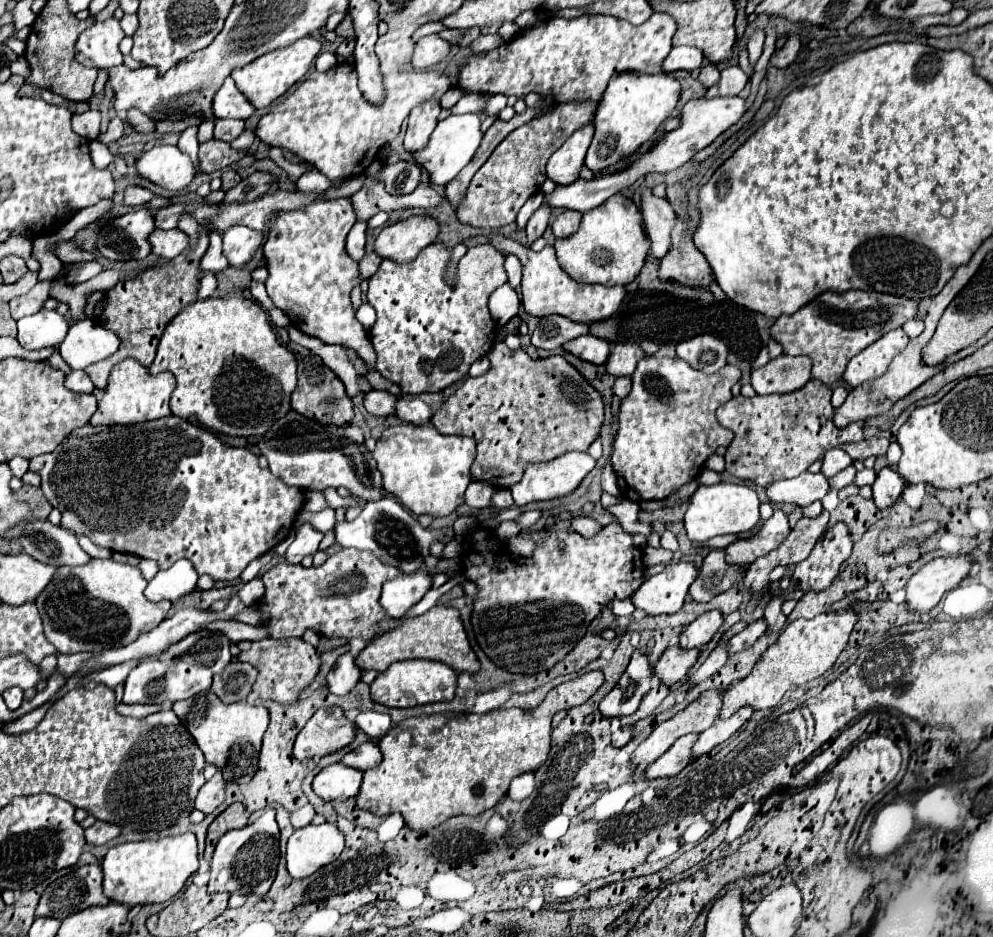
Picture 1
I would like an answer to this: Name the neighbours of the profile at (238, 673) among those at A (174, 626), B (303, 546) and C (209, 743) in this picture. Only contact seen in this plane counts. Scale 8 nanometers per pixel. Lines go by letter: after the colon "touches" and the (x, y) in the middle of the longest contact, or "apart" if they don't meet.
A: apart
B: apart
C: touches (225, 702)

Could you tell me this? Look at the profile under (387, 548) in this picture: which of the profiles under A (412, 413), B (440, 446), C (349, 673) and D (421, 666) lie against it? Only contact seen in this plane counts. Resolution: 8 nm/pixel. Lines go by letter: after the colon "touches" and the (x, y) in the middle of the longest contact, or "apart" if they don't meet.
A: apart
B: touches (404, 506)
C: apart
D: apart

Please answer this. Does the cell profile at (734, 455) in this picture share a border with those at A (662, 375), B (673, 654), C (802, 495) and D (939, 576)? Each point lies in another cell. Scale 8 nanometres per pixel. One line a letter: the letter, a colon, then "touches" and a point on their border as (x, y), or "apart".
A: touches (724, 426)
B: apart
C: touches (787, 478)
D: apart

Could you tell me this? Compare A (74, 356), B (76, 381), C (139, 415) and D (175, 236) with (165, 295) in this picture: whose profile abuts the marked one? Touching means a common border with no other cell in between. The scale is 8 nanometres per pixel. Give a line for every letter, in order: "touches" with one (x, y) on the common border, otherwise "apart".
A: touches (110, 354)
B: touches (89, 377)
C: touches (119, 362)
D: touches (175, 256)

